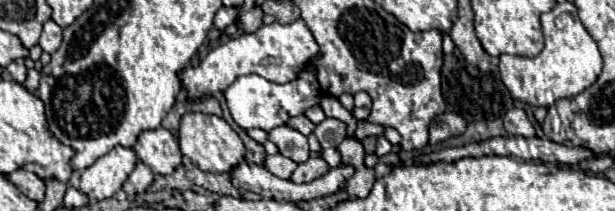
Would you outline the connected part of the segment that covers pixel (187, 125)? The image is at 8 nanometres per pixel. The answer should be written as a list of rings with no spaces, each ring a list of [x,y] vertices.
[[[188,111],[182,115],[178,129],[178,143],[182,155],[186,155],[196,167],[214,173],[226,173],[232,167],[236,167],[244,159],[244,151],[246,151],[242,139],[230,129],[230,125],[222,117],[204,115],[198,111]]]

